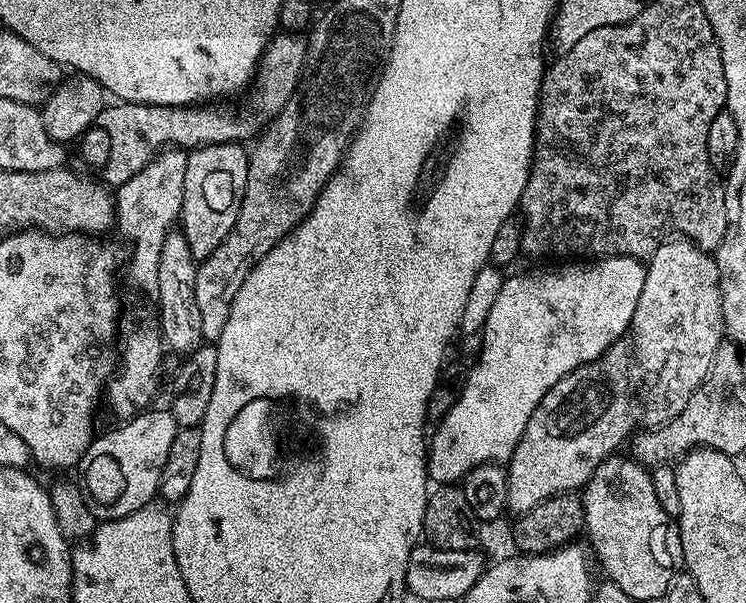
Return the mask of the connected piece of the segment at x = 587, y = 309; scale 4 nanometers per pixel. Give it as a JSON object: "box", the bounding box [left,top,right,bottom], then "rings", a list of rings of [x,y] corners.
{"box":[426,256,645,486],"rings":[[[605,256],[593,259],[591,262],[568,262],[565,264],[568,265],[561,272],[532,272],[529,276],[509,275],[505,279],[498,298],[494,298],[494,306],[490,310],[490,318],[486,318],[484,323],[484,331],[482,333],[484,345],[480,348],[480,357],[477,358],[476,365],[469,370],[468,377],[464,380],[464,385],[460,388],[460,397],[449,406],[448,413],[441,418],[440,425],[436,428],[436,433],[433,436],[431,433],[430,443],[426,448],[426,467],[429,481],[435,482],[440,486],[460,482],[463,481],[467,472],[474,470],[474,466],[493,462],[507,462],[514,454],[514,446],[518,446],[518,442],[522,438],[522,430],[526,430],[526,422],[530,422],[530,414],[534,414],[538,402],[542,402],[544,395],[566,373],[571,372],[572,369],[578,366],[596,360],[611,344],[623,337],[620,336],[623,332],[625,335],[629,331],[634,318],[634,310],[638,306],[638,294],[642,294],[645,265],[635,256]]]}

